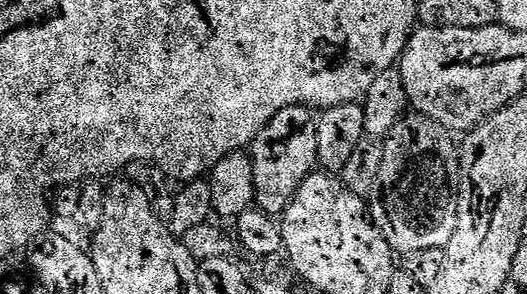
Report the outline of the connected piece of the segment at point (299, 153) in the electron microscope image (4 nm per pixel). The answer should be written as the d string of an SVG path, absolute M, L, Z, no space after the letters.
M294 105L276 114L250 145L248 155L254 163L254 199L257 207L267 215L281 217L294 201L298 187L315 171L318 164L316 134L317 121L313 111L305 105Z

